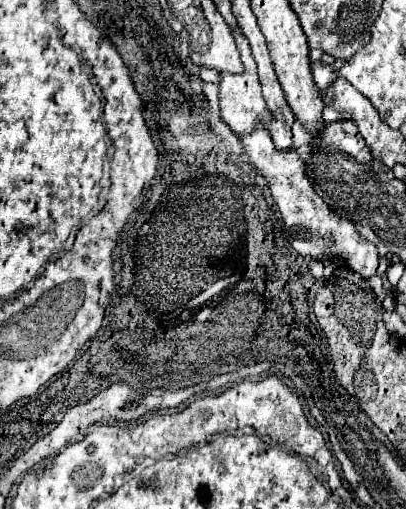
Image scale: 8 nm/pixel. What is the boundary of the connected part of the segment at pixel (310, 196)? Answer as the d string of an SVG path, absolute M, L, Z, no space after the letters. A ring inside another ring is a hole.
M257 129L251 135L241 137L243 151L249 155L251 163L267 177L271 193L277 201L277 207L283 215L285 227L289 231L289 241L293 249L299 255L307 255L313 259L343 259L347 265L351 265L353 271L361 273L363 277L373 277L379 265L379 255L377 247L369 243L365 237L361 237L355 229L355 225L339 215L333 215L327 207L327 203L315 193L313 181L307 175L305 161L299 157L299 153L291 149L277 149L269 137L267 129ZM333 235L333 237L331 237Z

